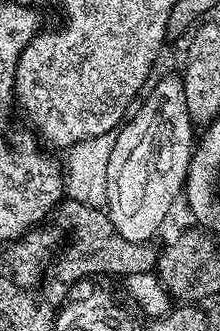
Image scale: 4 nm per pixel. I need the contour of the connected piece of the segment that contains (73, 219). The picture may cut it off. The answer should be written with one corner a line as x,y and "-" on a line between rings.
64,200
58,206
57,217
63,220
63,225
67,229
71,229
71,242
63,249
63,254
59,257
59,262
54,262
53,273
60,277
63,281
79,281
82,277
91,277
94,273
119,273
118,275
126,275
128,273
150,273
157,265
157,249
155,251
154,244
136,243
125,239
113,227
110,217
107,216
103,209
94,209
91,206
82,205
81,202

